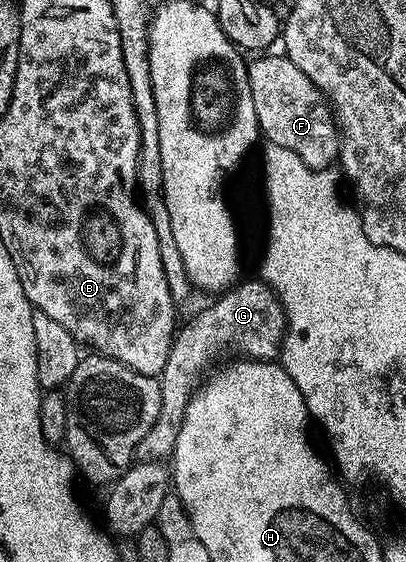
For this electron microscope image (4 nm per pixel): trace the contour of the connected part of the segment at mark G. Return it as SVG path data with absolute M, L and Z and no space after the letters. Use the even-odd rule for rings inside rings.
M240 279L234 286L216 295L208 308L201 309L184 328L182 325L176 331L169 358L165 358L165 370L157 377L161 386L161 414L157 414L153 430L141 438L137 453L140 461L162 461L174 453L177 434L181 430L191 395L212 367L210 364L214 356L235 351L234 355L239 358L274 361L280 355L285 331L283 307L262 279L254 279Z

